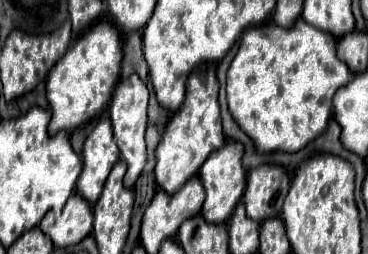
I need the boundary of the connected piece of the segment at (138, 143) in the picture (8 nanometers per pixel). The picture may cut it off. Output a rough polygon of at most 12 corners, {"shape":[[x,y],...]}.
{"shape":[[132,74],[120,80],[110,120],[134,188],[144,164],[148,88]]}

